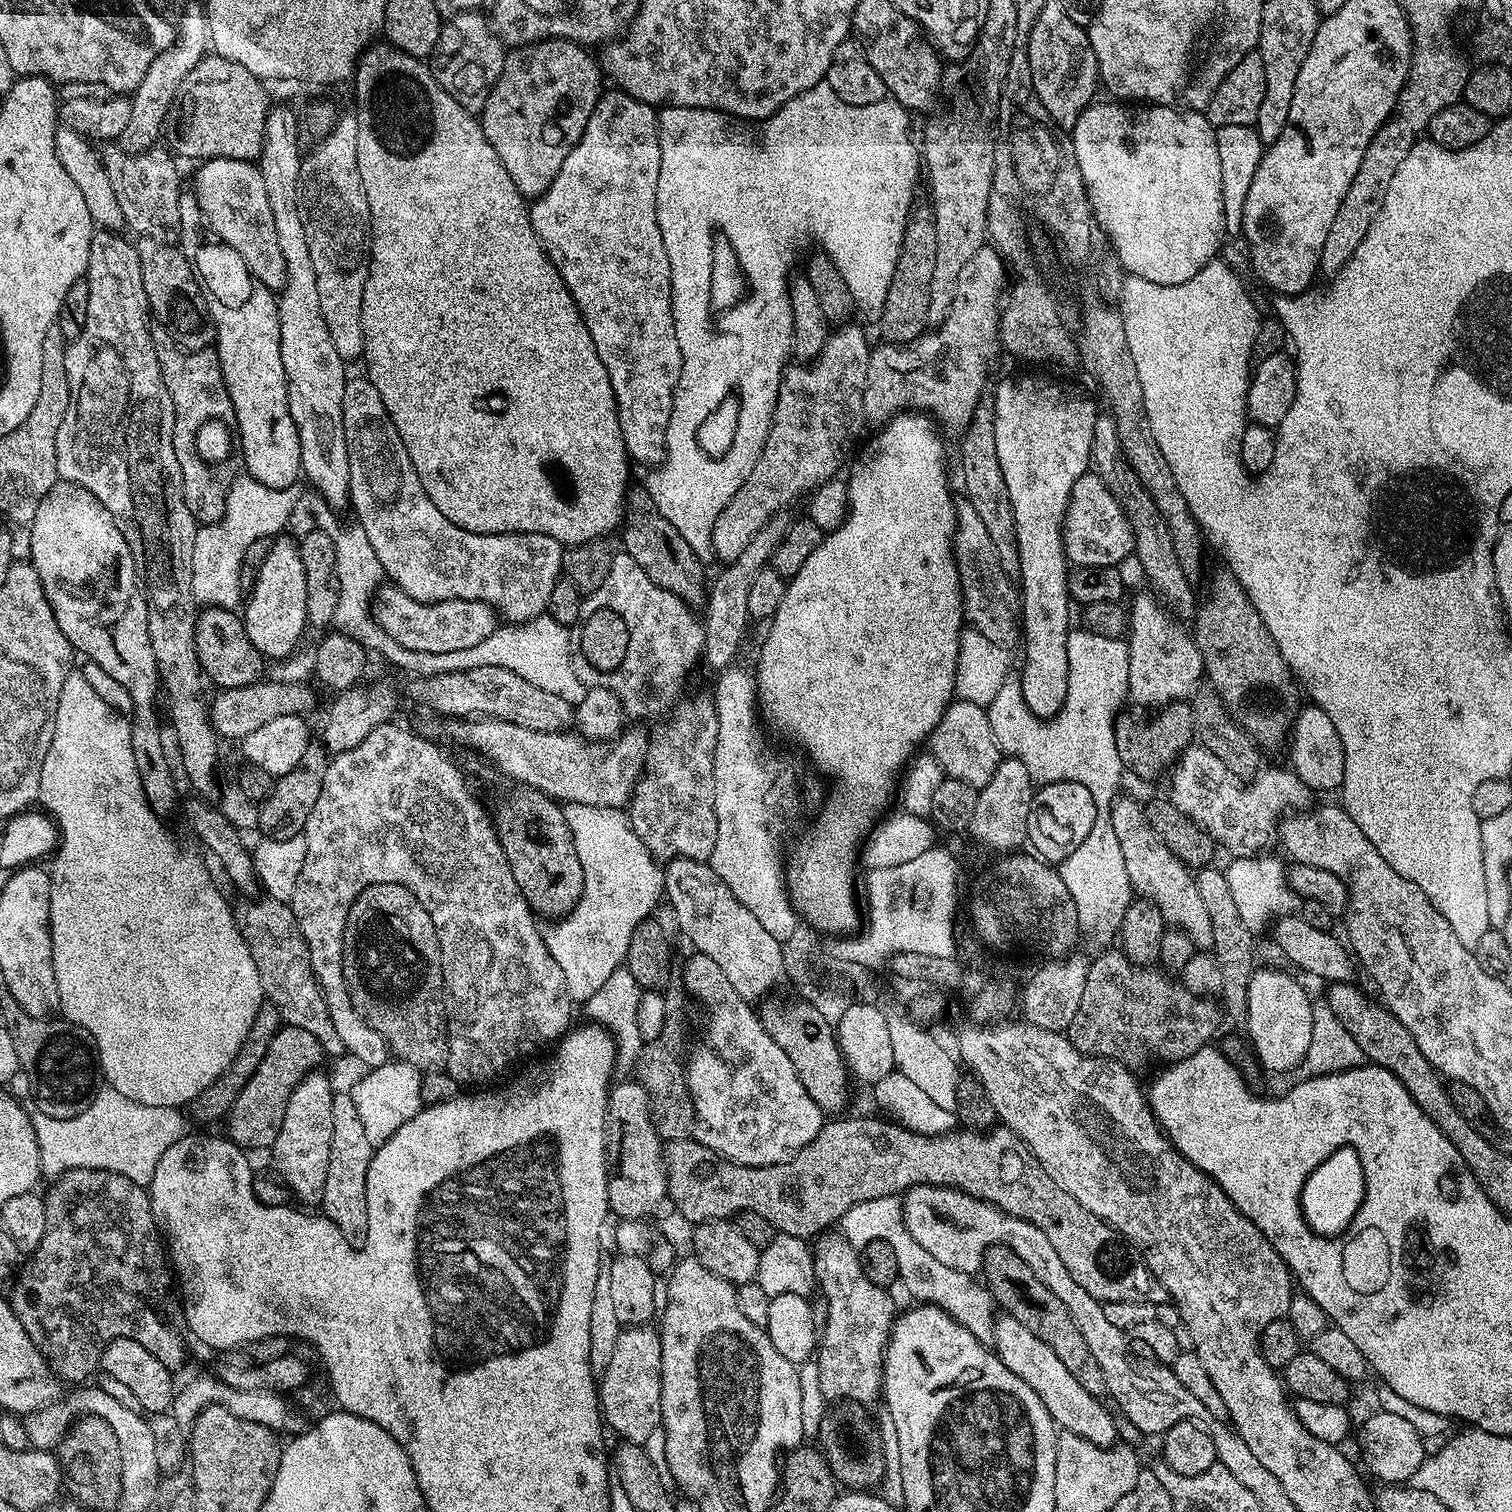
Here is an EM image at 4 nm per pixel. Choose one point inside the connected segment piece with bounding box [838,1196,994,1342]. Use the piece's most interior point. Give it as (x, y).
(929, 1282)

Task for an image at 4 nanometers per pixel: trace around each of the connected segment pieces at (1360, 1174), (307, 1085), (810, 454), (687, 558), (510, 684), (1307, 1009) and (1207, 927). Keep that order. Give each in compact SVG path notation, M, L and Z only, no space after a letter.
M1350 1147L1339 1148L1323 1160L1301 1185L1301 1211L1309 1228L1329 1238L1340 1235L1361 1211L1364 1201L1364 1167L1358 1154Z
M320 1070L310 1072L302 1082L298 1082L298 1086L294 1086L286 1102L286 1118L282 1118L282 1130L278 1130L278 1138L270 1149L273 1160L271 1163L290 1186L293 1197L297 1201L301 1200L299 1203L304 1206L319 1205L323 1201L326 1170L330 1166L330 1133L334 1130L334 1114L332 1113L334 1087L332 1088L331 1082L322 1073L323 1071Z
M844 322L839 325L840 328L831 333L825 340L822 350L816 355L816 359L811 362L796 362L791 366L785 367L783 375L780 377L780 389L776 391L776 405L774 406L774 414L772 415L772 425L770 426L770 434L766 438L766 446L762 446L762 454L758 454L758 462L754 462L754 470L750 470L750 478L746 478L746 482L742 482L742 486L738 490L738 494L734 494L734 498L730 498L730 502L718 514L718 518L712 527L712 551L715 559L731 562L738 558L738 554L742 554L742 550L746 550L746 546L750 546L750 542L754 540L754 534L758 534L758 530L762 530L762 526L766 526L766 522L771 520L773 516L783 513L784 507L791 502L795 496L803 497L809 490L815 489L817 484L824 483L825 480L835 477L836 472L840 468L840 459L844 456L844 443L852 440L860 432L860 427L865 427L864 419L864 387L866 386L866 366L868 365L868 354L870 351L870 343L864 337L864 332L860 328L855 328L852 322Z
M629 487L619 536L624 543L621 544L622 551L630 554L630 558L634 558L634 562L638 562L642 570L646 570L646 574L655 584L685 600L689 608L703 609L706 603L705 561L700 560L694 550L690 550L686 538L682 538L682 534L678 534L678 530L674 530L674 526L670 526L666 518L662 518L662 510L654 506L654 498L650 498L647 487Z
M478 666L462 672L416 678L412 684L412 696L426 707L441 712L444 718L491 718L543 732L563 732L574 720L574 704L569 697L542 690L542 686L502 666Z
M1257 967L1250 978L1246 998L1246 1039L1251 1044L1252 1051L1256 1053L1257 1061L1272 1072L1299 1069L1306 1050L1310 1050L1310 1026L1314 1004L1313 1001L1308 1001L1303 986L1291 976L1293 973L1288 972Z
M1117 795L1112 801L1109 821L1113 824L1114 835L1121 846L1133 893L1137 897L1148 900L1151 904L1156 904L1165 925L1180 929L1188 935L1196 950L1211 949L1214 926L1210 922L1210 913L1206 911L1206 906L1198 895L1195 875L1171 852L1166 842L1161 840L1160 835L1149 826L1142 804L1124 795Z

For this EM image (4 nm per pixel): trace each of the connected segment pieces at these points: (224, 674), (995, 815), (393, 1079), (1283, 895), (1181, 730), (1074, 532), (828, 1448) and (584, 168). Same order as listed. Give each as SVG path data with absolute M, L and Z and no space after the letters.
M205 607L196 617L196 649L198 650L198 662L200 663L201 673L211 683L213 680L217 684L215 687L220 690L242 688L251 684L257 684L265 675L264 664L266 665L266 657L258 650L254 650L250 638L246 638L246 626L244 625L241 613L239 611L231 612L228 608L216 607Z
M1011 758L1001 759L990 782L978 791L978 806L974 806L974 818L970 833L980 844L993 848L996 854L1008 854L1019 849L1027 841L1027 819L1034 795L1034 781L1022 766L1022 762Z
M400 1060L400 1068L392 1068L386 1063L377 1068L367 1069L363 1074L364 1077L355 1081L360 1087L358 1118L362 1118L362 1124L368 1124L366 1134L372 1138L373 1145L379 1146L385 1144L402 1126L406 1126L410 1118L420 1113L425 1103L424 1084L420 1081L422 1072L421 1069Z
M1268 855L1232 858L1229 859L1228 868L1223 869L1226 883L1230 885L1230 894L1234 897L1234 907L1253 934L1260 934L1264 927L1267 929L1274 918L1295 913L1301 901L1294 889L1288 887L1286 864L1278 857Z
M1188 702L1166 704L1153 711L1145 724L1131 720L1125 714L1117 715L1114 742L1118 746L1118 758L1125 769L1136 776L1156 776L1160 771L1176 763L1176 757L1189 747L1194 740L1192 705Z
M1089 470L1074 482L1072 498L1064 511L1064 552L1068 555L1069 565L1076 568L1111 568L1123 565L1123 560L1133 555L1136 536L1122 506L1110 494L1106 482Z
M841 1400L825 1411L820 1423L819 1447L833 1476L848 1490L879 1489L876 1487L884 1476L884 1448L880 1445L880 1432L875 1422L864 1412L867 1411L853 1400Z
M619 90L605 91L601 95L599 102L594 106L594 110L590 114L590 122L586 122L586 130L582 134L582 138L574 146L574 150L570 150L570 154L566 154L566 162L562 162L562 166L558 170L558 174L550 186L540 196L535 197L531 201L528 217L536 231L536 237L540 240L540 245L544 247L544 253L552 259L553 266L558 270L558 274L562 278L562 282L566 282L566 286L570 290L570 294L574 298L574 302L578 306L581 318L586 322L586 330L590 330L590 338L594 340L594 350L598 352L598 358L602 358L602 366L606 368L606 374L610 380L610 386L616 395L616 413L620 419L620 429L622 430L622 438L626 442L626 450L629 457L633 461L636 460L640 464L652 464L648 466L656 466L664 459L664 451L666 450L666 426L670 426L670 410L674 402L674 390L678 382L678 374L682 374L682 350L678 350L678 338L674 338L674 314L672 313L672 291L670 290L670 258L666 258L666 246L662 246L662 230L658 230L658 214L656 213L656 195L658 194L658 170L662 162L662 154L660 153L660 129L658 127L658 112L651 104L644 104L640 100L636 100L632 96L628 96Z

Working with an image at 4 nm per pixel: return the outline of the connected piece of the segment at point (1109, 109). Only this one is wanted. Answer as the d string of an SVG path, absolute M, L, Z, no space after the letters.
M1093 102L1088 107L1082 110L1082 114L1078 118L1078 122L1073 128L1070 129L1070 135L1072 137L1072 145L1074 146L1074 158L1078 162L1078 170L1082 174L1082 182L1084 183L1084 193L1088 196L1088 204L1092 207L1093 221L1098 225L1102 231L1108 235L1108 240L1112 243L1112 248L1116 251L1115 259L1118 261L1119 267L1123 269L1127 275L1137 276L1138 278L1146 278L1146 282L1154 282L1155 284L1161 284L1162 286L1178 286L1178 282L1186 282L1190 278L1194 278L1194 274L1198 274L1198 270L1202 270L1202 266L1206 266L1209 262L1217 259L1218 253L1216 252L1220 248L1220 243L1226 240L1226 233L1224 229L1223 218L1223 202L1222 202L1222 177L1221 177L1221 163L1218 160L1218 143L1216 143L1216 129L1212 127L1212 123L1208 121L1207 115L1200 110L1181 110L1178 108L1165 108L1163 106L1144 106L1141 112L1135 112L1135 107L1129 106L1124 102L1112 102L1116 104L1099 104L1099 102Z

